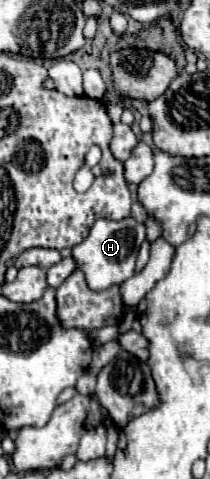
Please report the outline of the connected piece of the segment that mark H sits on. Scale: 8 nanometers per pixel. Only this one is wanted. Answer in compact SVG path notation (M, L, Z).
M99 218L93 222L89 236L73 248L73 258L77 262L77 268L83 270L91 290L105 290L107 286L121 284L133 276L135 258L143 242L145 242L145 224L133 218L123 218L119 222Z

